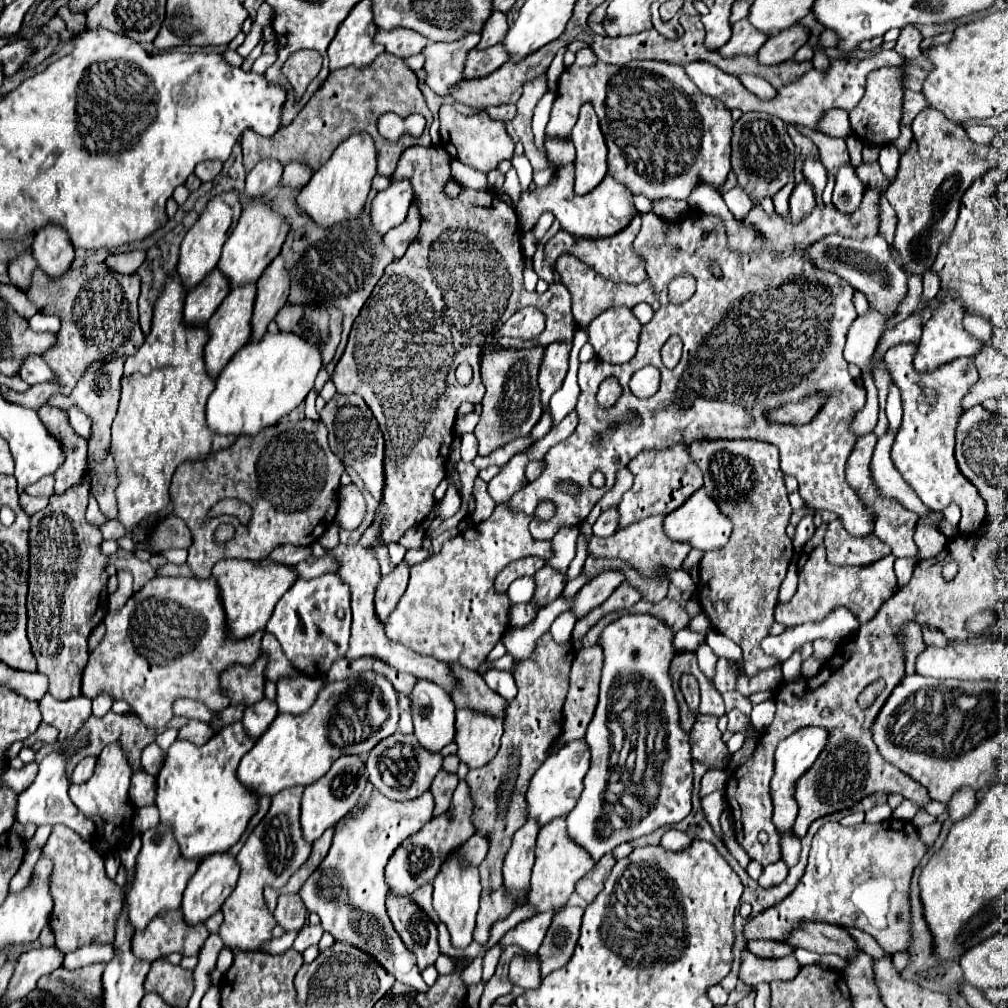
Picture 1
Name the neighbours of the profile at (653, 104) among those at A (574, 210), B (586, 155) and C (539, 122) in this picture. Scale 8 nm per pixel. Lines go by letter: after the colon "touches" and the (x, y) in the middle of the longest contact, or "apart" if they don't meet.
A: touches (621, 182)
B: touches (600, 129)
C: touches (551, 112)

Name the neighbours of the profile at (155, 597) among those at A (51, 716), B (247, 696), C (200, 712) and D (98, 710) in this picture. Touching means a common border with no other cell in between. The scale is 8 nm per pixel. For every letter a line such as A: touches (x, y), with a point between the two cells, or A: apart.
A: touches (85, 696)
B: touches (227, 669)
C: touches (193, 700)
D: touches (107, 694)

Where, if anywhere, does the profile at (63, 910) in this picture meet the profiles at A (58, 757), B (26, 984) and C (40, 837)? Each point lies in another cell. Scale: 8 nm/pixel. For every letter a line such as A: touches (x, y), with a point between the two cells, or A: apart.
A: touches (72, 830)
B: touches (59, 949)
C: touches (49, 837)

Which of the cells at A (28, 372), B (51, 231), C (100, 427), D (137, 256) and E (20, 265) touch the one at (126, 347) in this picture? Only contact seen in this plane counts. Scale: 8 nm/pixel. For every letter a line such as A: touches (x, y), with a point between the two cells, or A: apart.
A: touches (51, 370)
B: touches (49, 274)
C: touches (81, 376)
D: touches (117, 272)
E: touches (30, 279)

